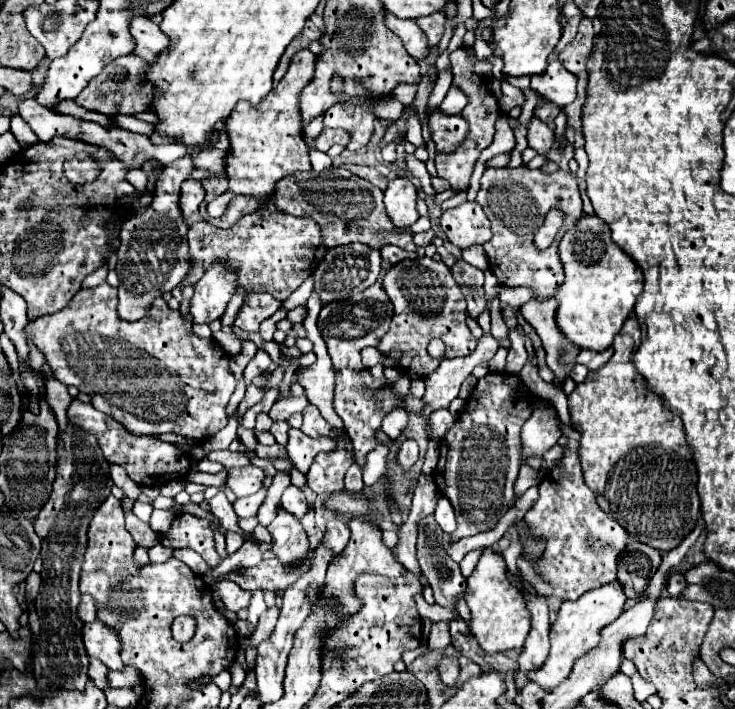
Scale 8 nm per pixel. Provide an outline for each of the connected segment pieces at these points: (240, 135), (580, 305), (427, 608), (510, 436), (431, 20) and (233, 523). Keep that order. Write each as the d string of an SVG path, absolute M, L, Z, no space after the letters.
M301 50L291 60L291 66L283 80L263 98L259 104L239 102L227 118L227 128L231 134L229 156L225 158L225 172L229 178L229 190L219 198L211 200L209 212L225 212L227 202L239 194L255 196L265 200L275 194L275 184L279 178L291 176L297 170L311 170L309 148L301 136L301 114L299 114L299 92L307 82L311 82L315 72L315 54Z
M581 216L559 242L559 258L565 268L565 282L555 296L559 300L557 322L567 340L583 350L607 350L623 322L631 316L635 300L643 290L643 274L637 262L613 240L607 222L599 216Z
M422 593L415 596L416 606L419 616L423 619L428 619L432 622L447 621L459 617L459 615L452 609L444 608L438 604L429 605L424 600Z
M489 372L483 376L473 390L473 398L467 400L463 414L441 442L441 456L433 478L439 492L449 498L455 510L457 528L451 532L453 542L495 528L515 500L513 484L519 474L523 448L521 428L533 412L531 398L517 394L519 382L511 374Z
M431 14L427 18L419 18L417 24L421 30L425 30L429 42L431 42L431 48L439 44L441 36L443 36L443 22L445 22L445 14Z
M219 490L217 496L209 500L209 506L211 506L211 512L223 522L223 526L225 526L227 530L235 530L235 532L239 532L239 534L243 534L243 536L247 538L247 534L239 530L239 526L237 526L237 514L233 512L233 506L231 506L231 502L227 500L227 496L223 494L223 490Z

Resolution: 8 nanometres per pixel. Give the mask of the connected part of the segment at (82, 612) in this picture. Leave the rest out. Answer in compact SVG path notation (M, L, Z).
M89 594L83 596L81 606L79 606L79 616L83 616L85 622L93 622L97 618L97 602L93 596L89 596Z

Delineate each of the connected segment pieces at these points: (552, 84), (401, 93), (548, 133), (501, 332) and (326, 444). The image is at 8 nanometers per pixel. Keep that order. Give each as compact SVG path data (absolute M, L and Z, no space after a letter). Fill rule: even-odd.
M553 60L549 62L545 74L531 76L531 88L539 96L563 108L565 104L571 104L577 96L577 78L575 74L565 70L559 60Z
M399 86L399 90L395 90L395 94L391 94L391 98L397 98L403 106L411 106L415 100L415 94L417 94L417 86L407 86L407 88Z
M533 118L529 124L527 140L529 140L529 148L533 148L537 154L547 154L555 142L555 134L547 124Z
M498 297L495 298L492 302L490 316L491 316L491 334L493 334L495 338L507 338L509 330L507 330L505 322L503 322L503 316L501 316Z
M291 428L289 430L289 442L287 442L287 456L293 462L293 468L301 474L307 474L313 458L319 452L335 452L337 450L337 436L321 436L321 438L309 438L301 430Z

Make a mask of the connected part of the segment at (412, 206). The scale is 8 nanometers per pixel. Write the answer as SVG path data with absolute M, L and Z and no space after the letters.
M395 178L385 190L385 206L391 222L399 228L407 228L417 222L417 188L409 178Z

